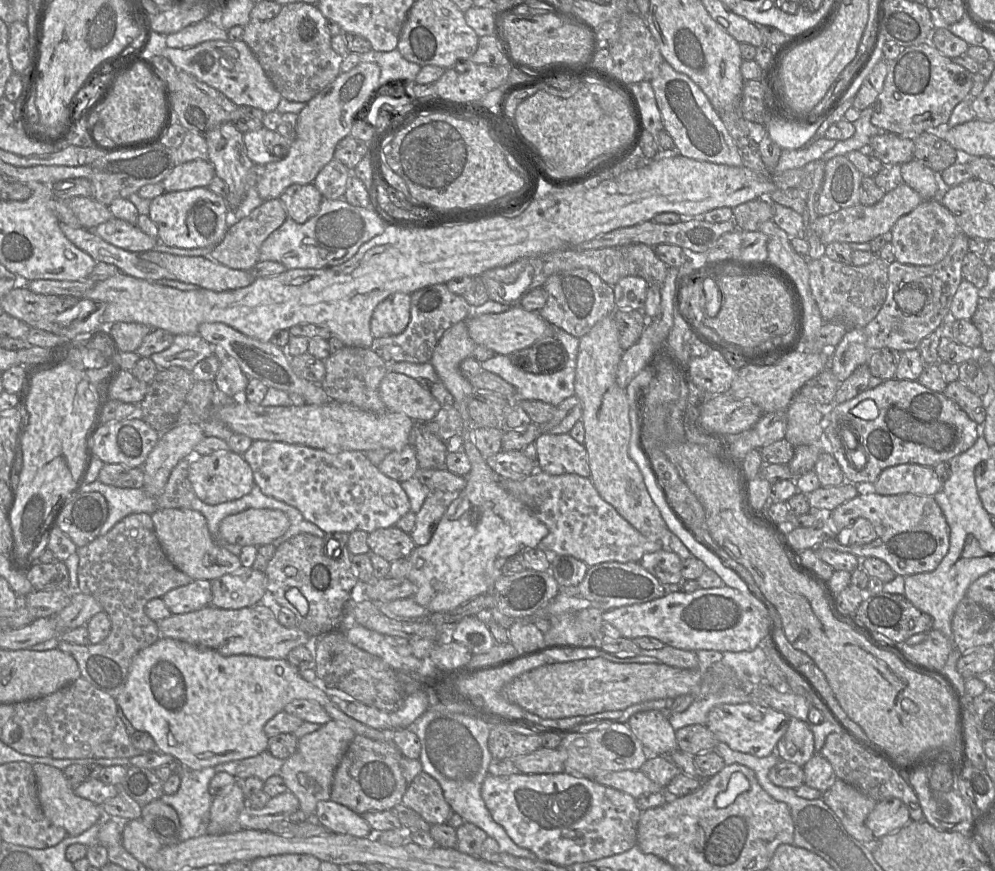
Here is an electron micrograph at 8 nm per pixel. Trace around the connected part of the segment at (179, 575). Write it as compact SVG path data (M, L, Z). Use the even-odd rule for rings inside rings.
M147 513L126 516L108 533L99 535L89 544L77 548L75 553L79 556L78 592L93 596L101 604L103 611L110 618L111 630L98 644L77 645L60 639L57 648L76 660L82 678L116 699L125 687L132 659L139 651L159 639L157 623L145 613L146 603L154 598L162 598L168 591L185 586L193 579L169 561L156 536L151 515Z

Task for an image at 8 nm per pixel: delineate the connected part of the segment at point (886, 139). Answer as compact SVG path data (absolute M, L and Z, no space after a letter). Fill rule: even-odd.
M884 132L870 139L867 151L883 165L901 165L914 159L913 137Z

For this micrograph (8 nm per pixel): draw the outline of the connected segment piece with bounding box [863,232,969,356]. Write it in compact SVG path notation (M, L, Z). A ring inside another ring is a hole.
M962 232L955 237L946 256L933 265L907 265L896 260L888 265L888 288L886 299L876 317L869 322L863 331L866 335L866 346L871 356L881 348L890 348L899 352L916 349L921 340L941 327L950 319L950 306L962 278L961 266L966 253L969 251L969 238ZM919 282L928 284L931 291L925 290L926 301L923 308L915 315L906 315L895 300L895 293L906 283Z

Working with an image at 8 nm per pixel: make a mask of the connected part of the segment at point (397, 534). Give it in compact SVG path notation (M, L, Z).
M395 526L380 528L368 534L367 545L370 552L382 557L389 563L409 557L416 547L410 534Z

